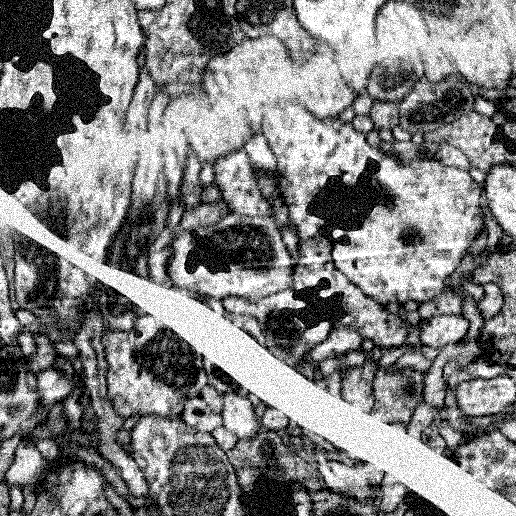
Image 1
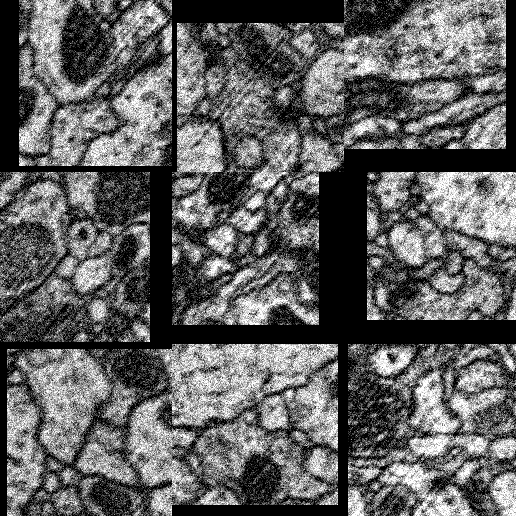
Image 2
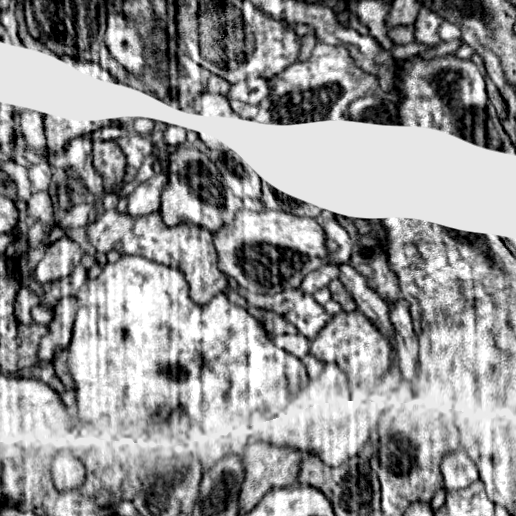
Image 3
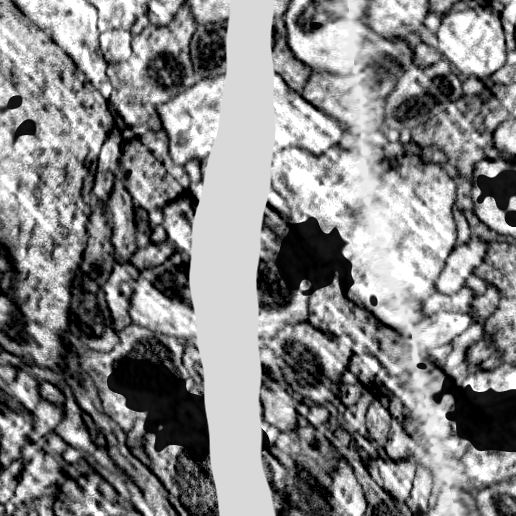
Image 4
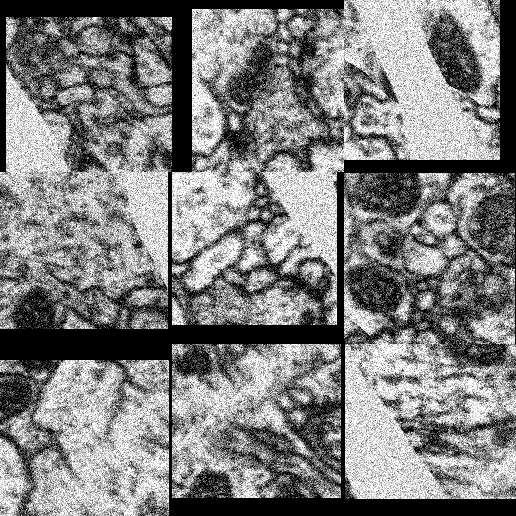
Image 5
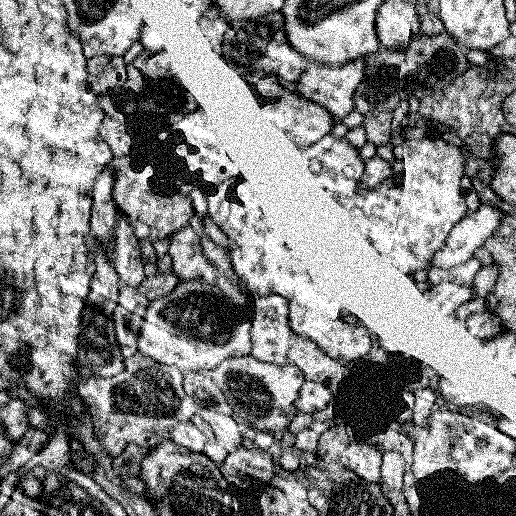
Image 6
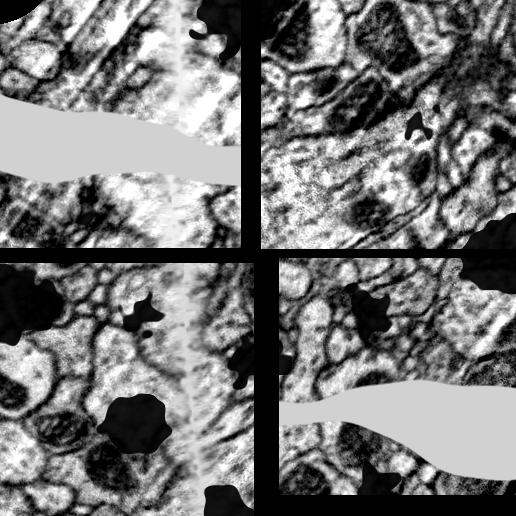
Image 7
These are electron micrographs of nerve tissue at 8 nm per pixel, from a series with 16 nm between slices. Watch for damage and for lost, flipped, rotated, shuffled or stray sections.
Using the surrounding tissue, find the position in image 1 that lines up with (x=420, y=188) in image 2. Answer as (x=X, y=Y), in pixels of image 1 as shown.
(x=393, y=302)

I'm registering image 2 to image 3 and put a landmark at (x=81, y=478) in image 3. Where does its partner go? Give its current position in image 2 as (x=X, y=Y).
(x=254, y=139)

